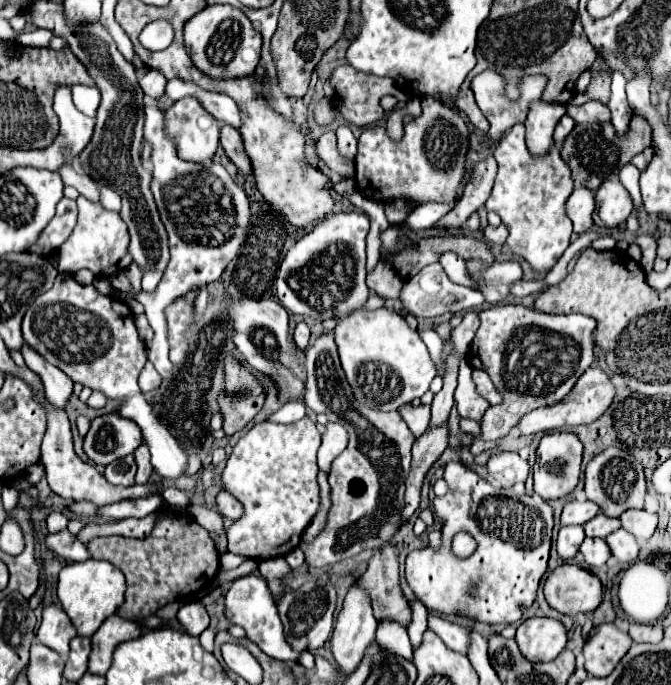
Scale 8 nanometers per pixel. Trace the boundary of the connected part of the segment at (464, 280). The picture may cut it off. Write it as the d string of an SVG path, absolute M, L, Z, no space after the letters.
M452 251L442 253L438 263L444 267L444 271L448 273L448 277L450 277L454 283L460 283L460 285L466 285L466 287L468 287L468 285L476 285L476 283L470 279L470 275L468 275L468 271L466 271L466 267L464 267L464 261L462 261L456 253L452 253Z

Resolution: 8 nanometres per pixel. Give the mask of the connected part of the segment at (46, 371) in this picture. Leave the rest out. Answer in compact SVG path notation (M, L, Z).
M28 343L22 345L20 349L24 363L42 377L44 381L44 389L46 389L46 399L54 405L64 409L68 403L68 397L72 395L72 379L68 379L64 375L64 371L56 369L52 363L44 361L44 357L40 357L40 353L36 353Z

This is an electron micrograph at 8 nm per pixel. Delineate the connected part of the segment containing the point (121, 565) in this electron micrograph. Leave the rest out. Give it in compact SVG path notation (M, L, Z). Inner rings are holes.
M168 509L158 511L160 517L156 519L152 533L144 539L112 535L96 537L88 543L94 559L108 559L126 577L126 601L118 611L118 615L124 619L154 615L166 603L206 589L218 573L220 553L214 547L208 531L188 515L168 515L166 511Z

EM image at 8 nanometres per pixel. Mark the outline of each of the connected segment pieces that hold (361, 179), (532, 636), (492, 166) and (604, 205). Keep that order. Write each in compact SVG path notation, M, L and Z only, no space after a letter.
M424 99L424 113L404 125L400 143L392 143L382 125L368 127L358 139L358 189L380 203L410 199L416 203L450 203L458 197L468 151L468 125L460 113L434 99Z
M530 617L516 629L516 643L528 661L552 661L566 647L566 627L550 617Z
M490 155L482 161L478 161L474 165L472 177L466 181L464 193L458 201L458 205L444 215L436 227L460 227L464 225L464 221L484 205L484 201L488 199L488 193L492 191L494 185L494 177L496 177L496 159Z
M604 181L596 191L596 209L594 209L594 223L604 229L612 229L622 225L628 215L632 213L632 199L626 187L618 181Z

